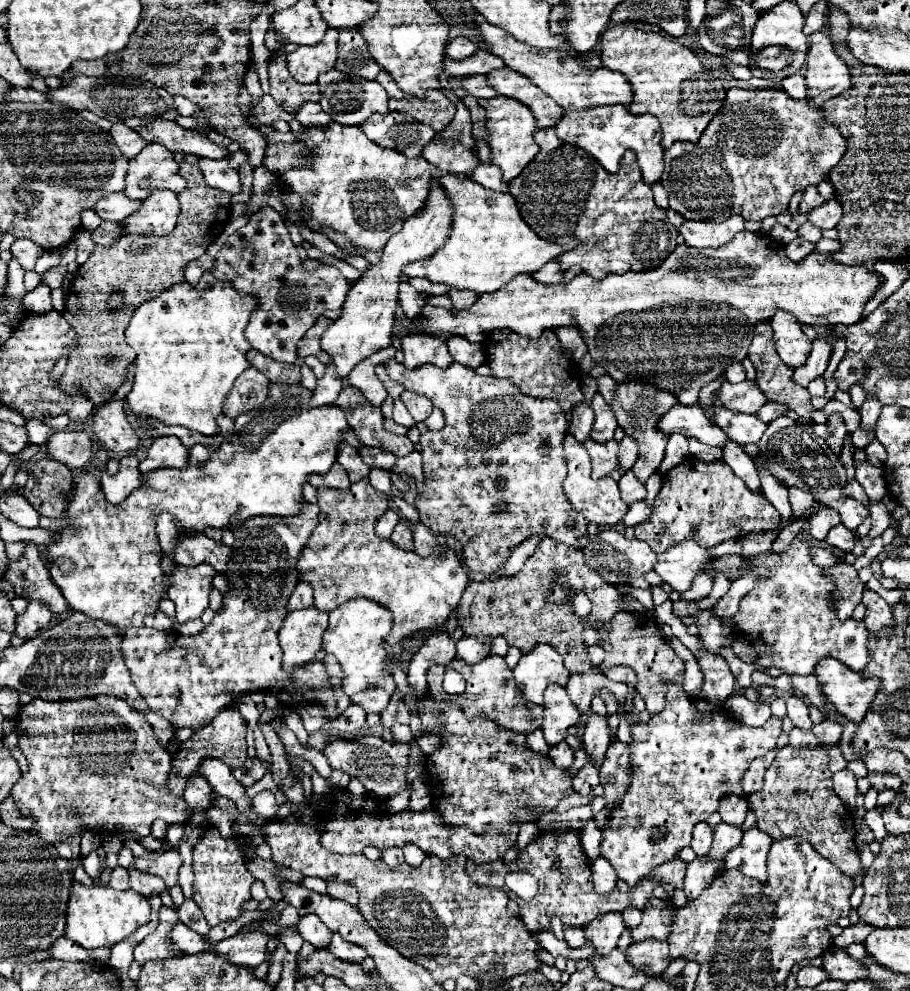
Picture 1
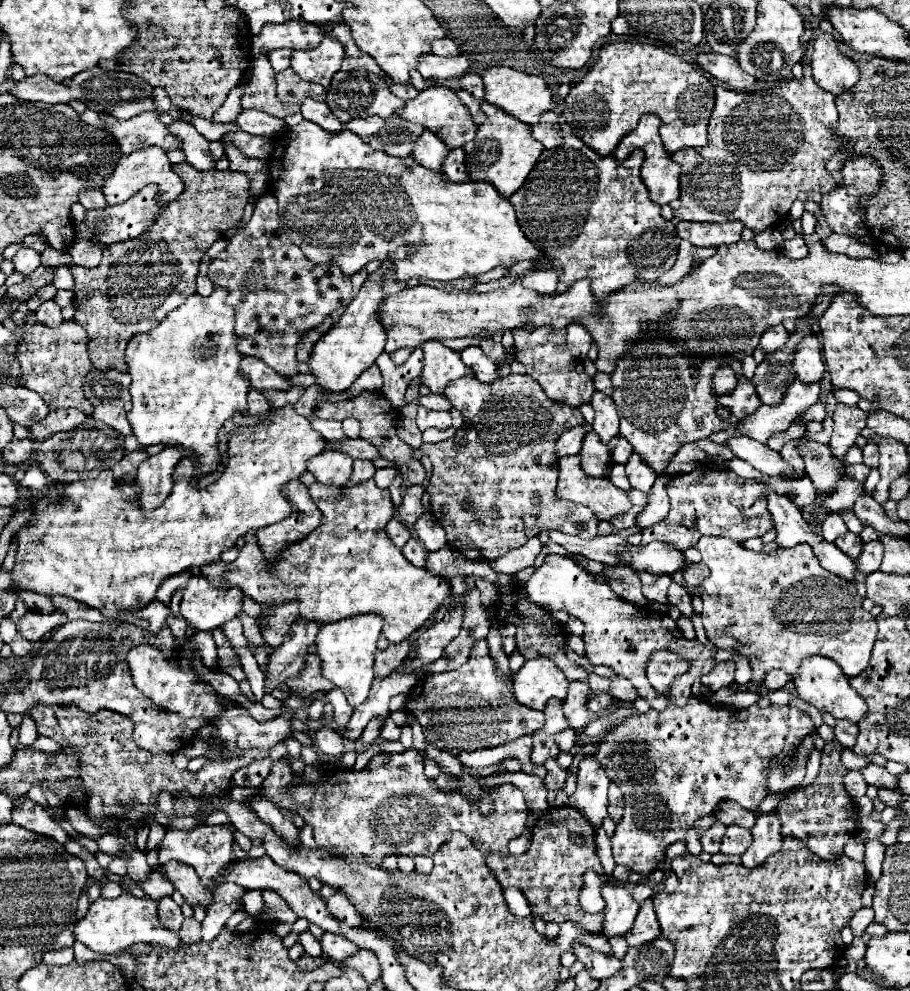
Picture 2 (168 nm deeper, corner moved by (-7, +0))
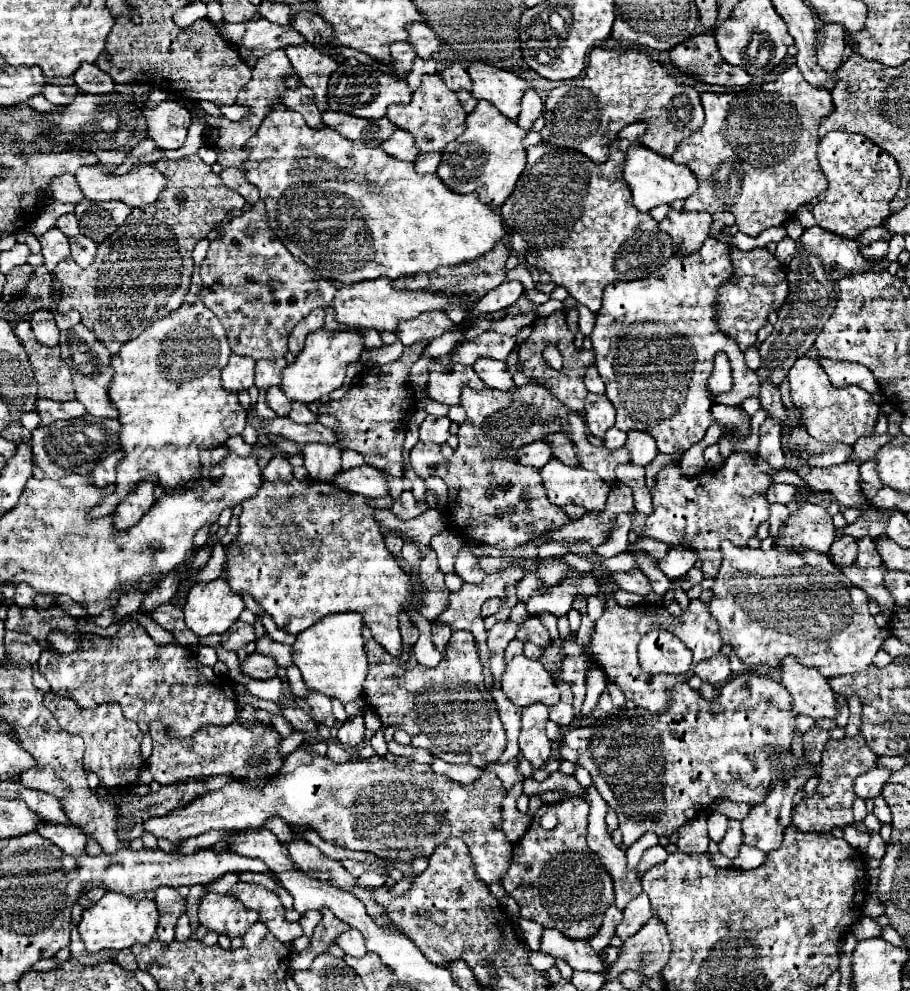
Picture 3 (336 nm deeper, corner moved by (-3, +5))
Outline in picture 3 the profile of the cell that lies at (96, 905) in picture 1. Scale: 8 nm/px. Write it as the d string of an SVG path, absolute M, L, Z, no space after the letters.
M108 890L96 904L92 904L90 908L84 910L78 930L80 930L80 938L86 944L88 952L98 952L102 948L122 950L122 948L130 948L132 944L138 944L138 942L144 944L144 942L156 940L158 920L159 913L154 900L142 898L136 902L124 894L116 894L116 892Z

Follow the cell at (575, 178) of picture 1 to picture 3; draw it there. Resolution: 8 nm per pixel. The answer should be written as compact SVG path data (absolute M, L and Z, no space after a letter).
M614 140L610 144L610 158L604 162L604 164L596 164L592 162L588 156L580 154L578 150L564 150L564 148L556 148L556 146L548 146L548 142L542 142L538 146L530 146L528 148L528 162L526 162L526 168L524 172L520 174L518 182L516 182L516 188L514 192L506 198L506 202L502 204L500 208L500 214L504 218L504 222L508 224L508 230L510 230L510 242L512 242L512 248L520 254L524 252L530 252L530 256L526 258L526 262L530 266L536 266L536 268L544 268L550 276L552 276L552 282L556 282L558 286L564 286L568 290L568 294L572 298L576 298L580 304L588 306L590 310L600 310L602 306L602 294L604 294L604 288L608 284L614 284L614 282L630 282L630 280L640 280L640 278L646 278L648 274L660 270L660 266L664 266L664 262L672 256L672 240L668 238L668 234L664 234L660 228L658 228L658 222L648 214L648 212L640 212L636 210L632 201L632 192L628 190L628 184L624 182L622 178L622 168L624 168L624 154L628 152L628 146L630 142L628 140Z

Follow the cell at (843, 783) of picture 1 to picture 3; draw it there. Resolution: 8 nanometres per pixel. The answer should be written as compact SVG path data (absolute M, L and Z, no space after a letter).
M872 768L870 772L860 774L860 778L856 778L856 782L854 782L856 796L860 796L864 800L876 798L882 792L888 776L890 776L890 770L886 770L886 768Z

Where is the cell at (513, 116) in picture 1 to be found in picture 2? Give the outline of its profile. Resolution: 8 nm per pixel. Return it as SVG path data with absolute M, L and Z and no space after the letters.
M482 103L482 111L486 113L486 121L478 127L476 139L464 145L464 165L470 175L470 181L484 181L492 183L500 195L510 197L516 193L524 179L528 177L528 171L532 171L536 159L544 151L542 143L536 143L530 133L530 125L520 123L518 119L512 119L510 115L504 115L500 109L492 107L490 103Z

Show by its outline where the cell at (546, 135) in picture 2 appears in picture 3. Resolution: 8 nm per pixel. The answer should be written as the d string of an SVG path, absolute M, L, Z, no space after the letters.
M526 90L524 92L524 96L522 96L522 112L520 112L520 116L518 116L518 126L522 126L526 132L530 132L532 130L532 126L534 126L534 122L540 118L540 114L542 114L542 98L538 96L538 92L536 90Z

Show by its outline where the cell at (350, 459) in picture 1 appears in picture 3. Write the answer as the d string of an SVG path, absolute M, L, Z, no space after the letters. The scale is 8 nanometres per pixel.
M294 402L288 418L292 418L294 422L304 422L304 424L308 424L308 422L316 422L316 420L318 420L318 414L310 412L308 406L304 406L304 404L300 404L300 402Z

